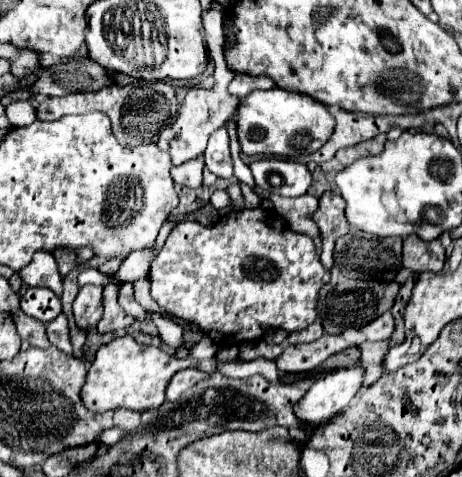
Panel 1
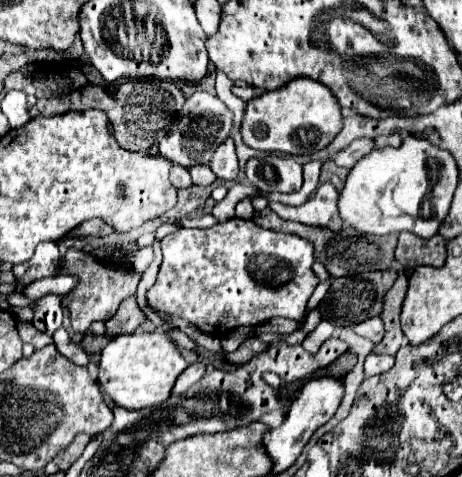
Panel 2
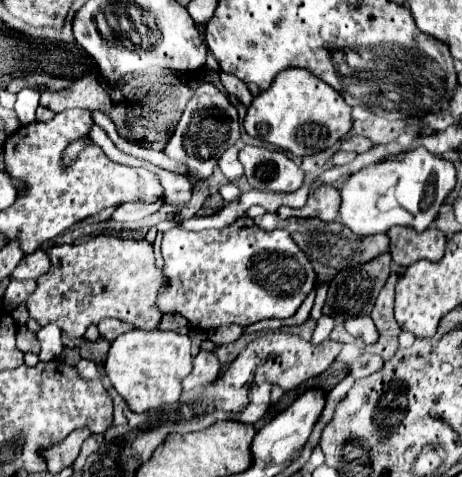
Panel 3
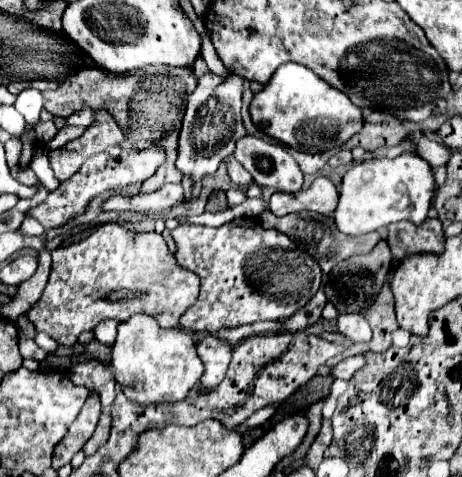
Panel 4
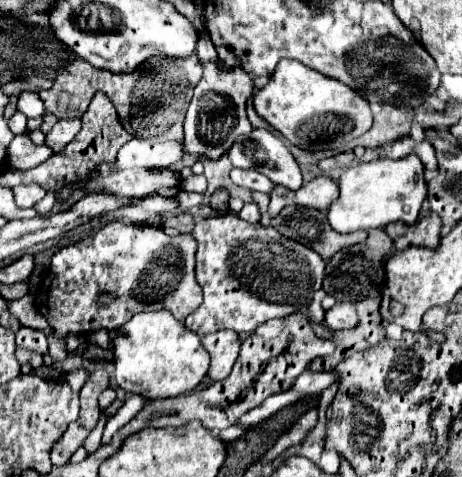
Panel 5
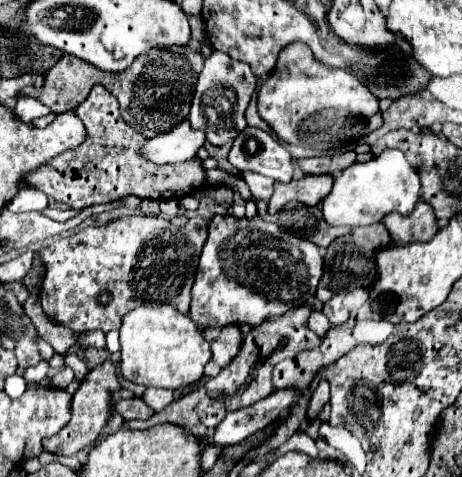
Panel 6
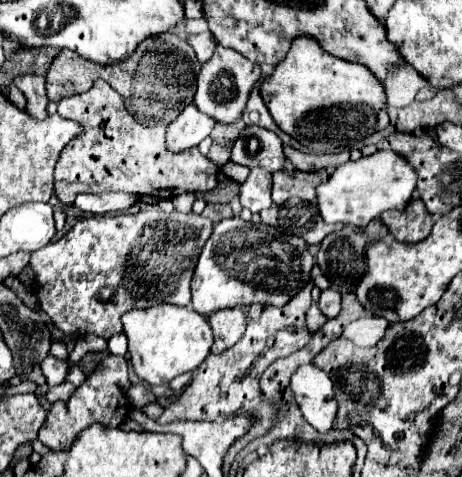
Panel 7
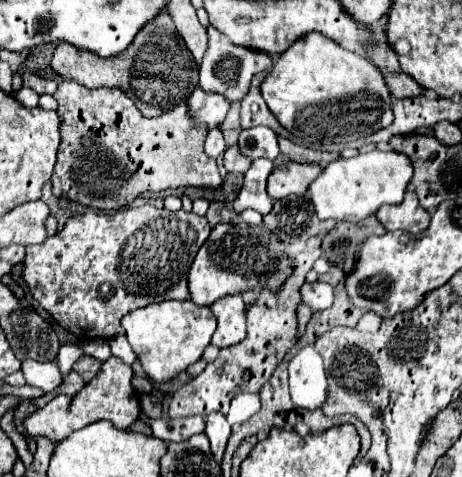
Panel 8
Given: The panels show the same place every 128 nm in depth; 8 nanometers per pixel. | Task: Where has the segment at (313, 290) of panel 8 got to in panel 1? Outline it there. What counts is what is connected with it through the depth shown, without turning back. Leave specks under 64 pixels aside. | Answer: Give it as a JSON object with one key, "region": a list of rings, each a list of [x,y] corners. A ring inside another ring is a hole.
{"region":[[[390,312],[382,314],[382,316],[376,318],[372,324],[364,326],[362,332],[364,332],[364,336],[366,336],[368,340],[388,340],[390,334],[394,332],[394,318],[392,318],[392,314],[390,314]]]}

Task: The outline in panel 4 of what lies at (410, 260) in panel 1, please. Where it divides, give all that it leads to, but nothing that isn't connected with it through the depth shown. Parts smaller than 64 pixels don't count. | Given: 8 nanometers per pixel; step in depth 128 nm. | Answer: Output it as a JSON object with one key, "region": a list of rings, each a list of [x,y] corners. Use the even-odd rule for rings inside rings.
{"region":[[[428,218],[422,226],[412,222],[390,224],[386,240],[396,260],[414,252],[444,252],[444,232],[438,218]]]}

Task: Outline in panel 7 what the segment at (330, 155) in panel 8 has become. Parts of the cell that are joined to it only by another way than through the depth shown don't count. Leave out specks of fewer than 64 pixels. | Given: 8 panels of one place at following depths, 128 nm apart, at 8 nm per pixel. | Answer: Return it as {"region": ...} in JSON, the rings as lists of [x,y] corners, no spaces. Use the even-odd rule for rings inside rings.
{"region":[[[284,146],[284,154],[286,158],[294,164],[294,168],[310,172],[310,170],[334,170],[336,168],[336,160],[332,160],[332,156],[310,156],[310,154],[302,154],[298,150],[294,150],[292,146]]]}

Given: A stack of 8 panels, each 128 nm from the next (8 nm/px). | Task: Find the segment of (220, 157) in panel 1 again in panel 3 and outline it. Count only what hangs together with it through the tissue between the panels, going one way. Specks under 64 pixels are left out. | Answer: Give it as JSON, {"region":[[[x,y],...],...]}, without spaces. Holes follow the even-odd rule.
{"region":[[[232,146],[232,148],[228,148],[228,150],[222,154],[222,158],[220,158],[220,162],[218,162],[218,168],[222,170],[222,174],[224,174],[230,182],[242,178],[242,174],[244,174],[242,164],[236,160],[236,154],[238,154],[238,146]]]}

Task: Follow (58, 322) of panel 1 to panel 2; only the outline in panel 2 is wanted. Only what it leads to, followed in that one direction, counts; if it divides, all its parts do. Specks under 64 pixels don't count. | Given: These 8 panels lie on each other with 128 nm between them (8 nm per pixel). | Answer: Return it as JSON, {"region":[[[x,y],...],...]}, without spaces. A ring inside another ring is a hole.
{"region":[[[60,328],[56,332],[56,336],[52,336],[52,338],[54,338],[54,344],[56,344],[56,348],[58,348],[58,352],[62,356],[66,356],[68,360],[72,360],[74,364],[88,366],[88,354],[84,352],[84,348],[80,344],[76,344],[76,342],[70,340],[70,336],[68,336],[68,332],[64,328]]]}

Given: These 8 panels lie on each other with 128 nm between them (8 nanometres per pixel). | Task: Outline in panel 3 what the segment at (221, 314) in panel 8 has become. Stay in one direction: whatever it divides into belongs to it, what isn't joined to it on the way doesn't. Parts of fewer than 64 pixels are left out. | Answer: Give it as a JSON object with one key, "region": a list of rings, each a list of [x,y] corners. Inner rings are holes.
{"region":[[[200,350],[198,356],[194,358],[194,370],[182,382],[184,390],[192,390],[196,386],[212,384],[220,376],[220,370],[222,370],[222,364],[220,364],[216,352],[214,350]]]}

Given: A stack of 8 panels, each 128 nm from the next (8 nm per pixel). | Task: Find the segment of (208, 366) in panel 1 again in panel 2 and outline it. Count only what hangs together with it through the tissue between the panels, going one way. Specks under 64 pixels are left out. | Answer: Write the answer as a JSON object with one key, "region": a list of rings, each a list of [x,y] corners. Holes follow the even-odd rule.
{"region":[[[136,332],[112,338],[102,350],[98,368],[98,382],[106,396],[126,410],[140,410],[166,402],[176,378],[188,368],[188,362],[182,358],[172,336],[164,332]]]}

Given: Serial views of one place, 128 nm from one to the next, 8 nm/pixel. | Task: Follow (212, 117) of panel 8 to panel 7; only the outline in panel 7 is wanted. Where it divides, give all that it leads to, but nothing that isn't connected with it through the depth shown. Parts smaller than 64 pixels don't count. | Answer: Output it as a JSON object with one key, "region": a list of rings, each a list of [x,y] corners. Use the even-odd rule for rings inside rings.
{"region":[[[188,104],[168,126],[168,146],[174,152],[198,146],[212,132],[214,124],[216,120],[212,120],[212,116],[204,116],[194,104]]]}

